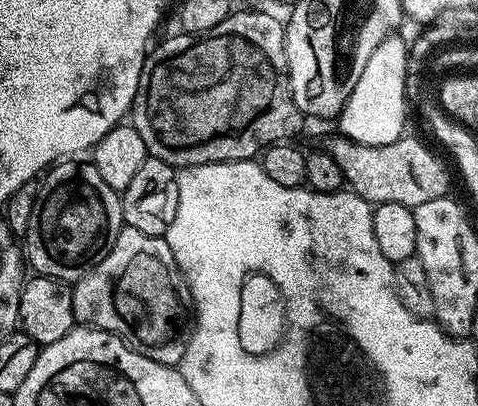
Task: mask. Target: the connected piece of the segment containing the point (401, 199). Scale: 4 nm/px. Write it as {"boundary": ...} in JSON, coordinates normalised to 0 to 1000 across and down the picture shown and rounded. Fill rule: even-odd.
{"boundary":[[[720,335],[703,337],[684,352],[688,379],[718,414],[728,466],[774,502],[808,498],[866,510],[941,475],[929,404],[872,340],[841,335],[824,352],[778,360]]]}

